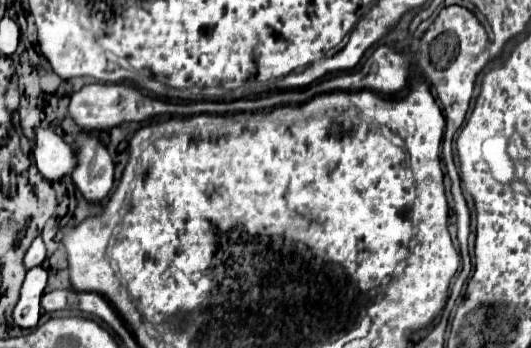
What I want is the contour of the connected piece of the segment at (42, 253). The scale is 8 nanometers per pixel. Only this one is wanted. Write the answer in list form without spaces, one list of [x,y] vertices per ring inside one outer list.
[[[37,236],[37,238],[33,240],[33,244],[29,246],[27,254],[25,254],[25,268],[29,270],[29,268],[33,268],[33,266],[39,266],[39,264],[43,264],[45,256],[47,256],[45,242],[43,242],[43,238],[41,238],[41,236]]]

